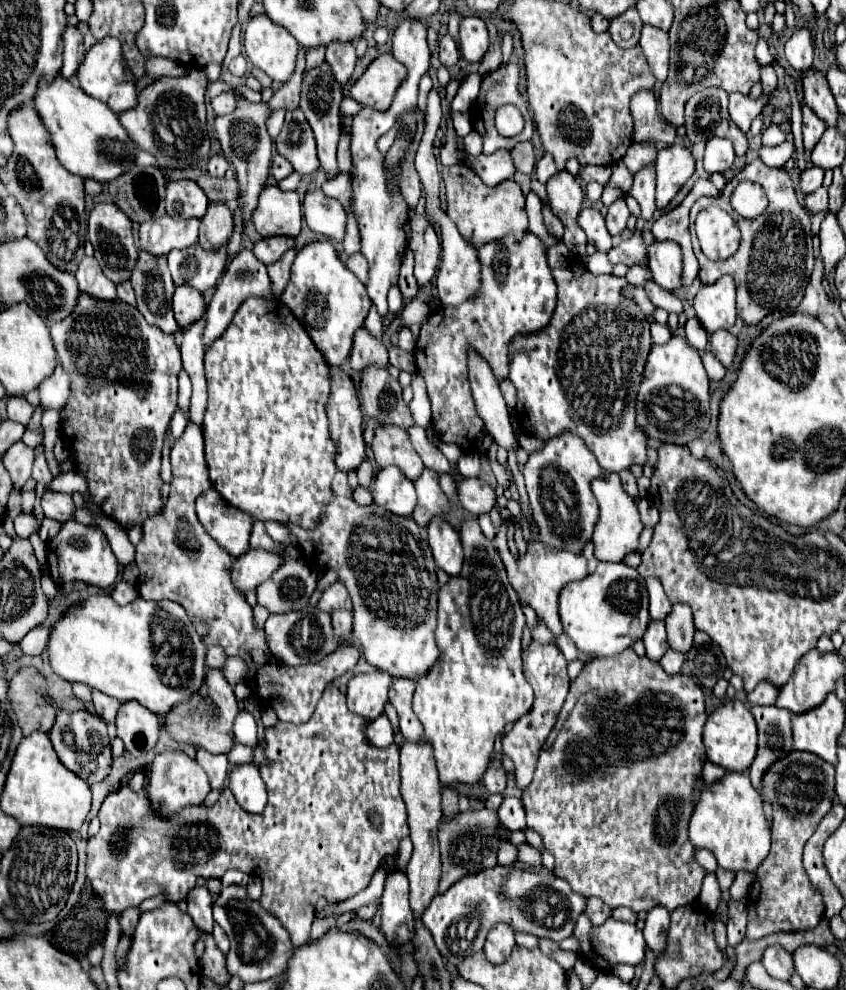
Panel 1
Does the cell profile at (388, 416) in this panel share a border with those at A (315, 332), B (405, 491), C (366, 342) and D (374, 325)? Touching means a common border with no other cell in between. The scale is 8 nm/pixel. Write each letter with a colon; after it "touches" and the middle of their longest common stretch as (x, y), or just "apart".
A: apart
B: apart
C: touches (368, 365)
D: apart

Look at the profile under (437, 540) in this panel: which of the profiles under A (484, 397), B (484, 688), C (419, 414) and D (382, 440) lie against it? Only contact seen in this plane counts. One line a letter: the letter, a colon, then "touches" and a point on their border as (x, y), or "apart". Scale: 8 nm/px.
A: apart
B: touches (463, 555)
C: apart
D: apart

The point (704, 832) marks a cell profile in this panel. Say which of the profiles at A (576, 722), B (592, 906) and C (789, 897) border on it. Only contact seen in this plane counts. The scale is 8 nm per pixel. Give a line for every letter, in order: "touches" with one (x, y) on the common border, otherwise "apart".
A: touches (687, 829)
B: apart
C: touches (769, 848)

